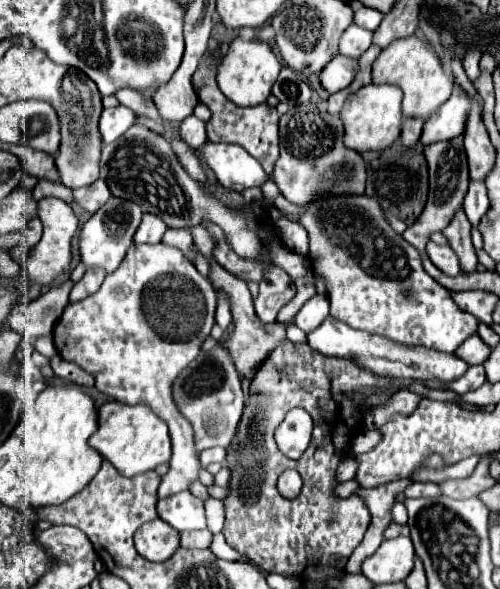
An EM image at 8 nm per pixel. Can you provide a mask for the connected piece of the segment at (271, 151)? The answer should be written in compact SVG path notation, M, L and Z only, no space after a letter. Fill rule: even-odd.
M220 57L216 61L204 61L200 63L198 71L194 73L194 87L198 89L200 101L206 103L212 111L212 119L206 123L208 129L208 139L212 143L218 141L226 141L226 143L236 143L240 147L244 147L254 159L258 159L258 163L264 167L264 171L268 175L272 175L274 171L274 163L278 159L278 111L274 107L270 107L268 103L260 103L256 107L236 107L232 101L228 101L220 89L216 87L216 67L220 63Z

